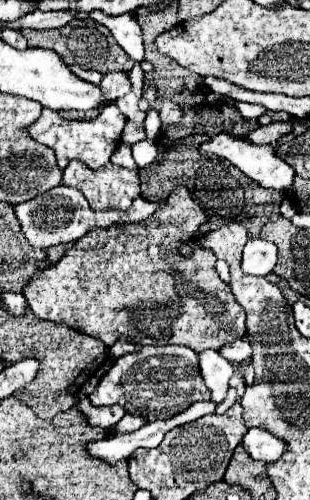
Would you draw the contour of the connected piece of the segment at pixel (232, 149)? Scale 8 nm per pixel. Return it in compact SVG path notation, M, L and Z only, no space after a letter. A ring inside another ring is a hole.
M220 133L202 144L200 153L214 154L228 159L234 167L240 167L240 171L244 175L248 175L250 179L254 179L258 185L264 185L264 187L270 187L276 191L284 191L284 193L288 193L288 189L292 187L294 169L286 161L282 161L282 157L276 153L276 149L272 145L256 145L242 137L232 137L230 133Z

